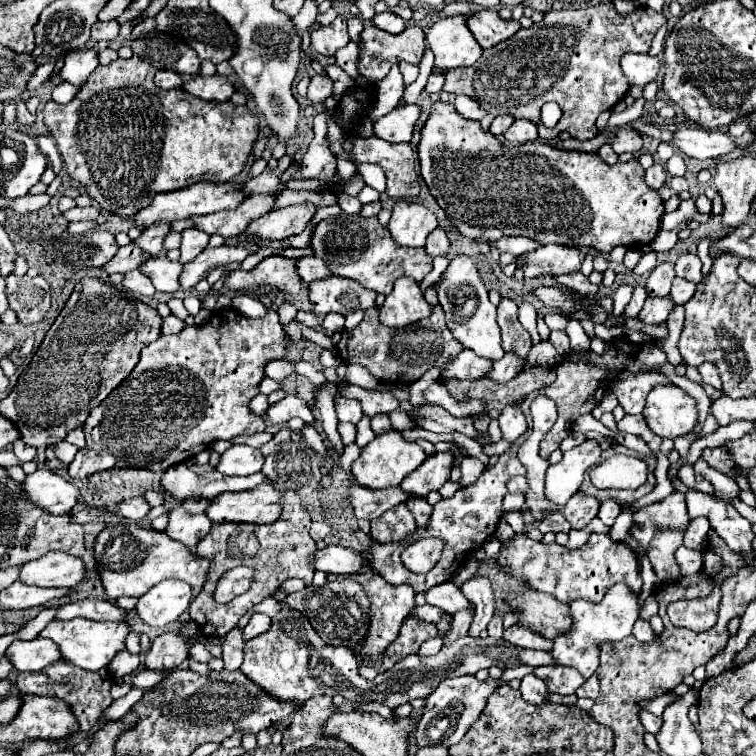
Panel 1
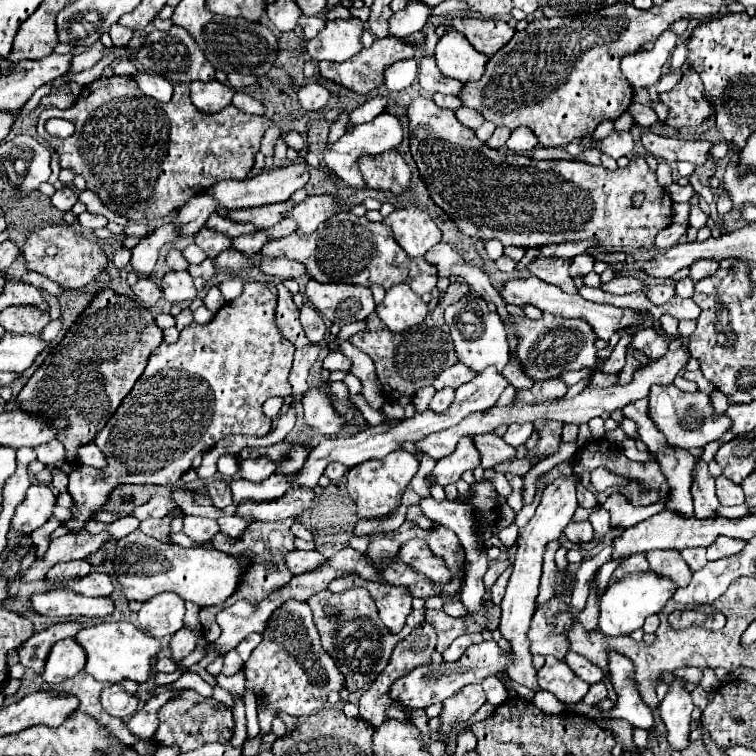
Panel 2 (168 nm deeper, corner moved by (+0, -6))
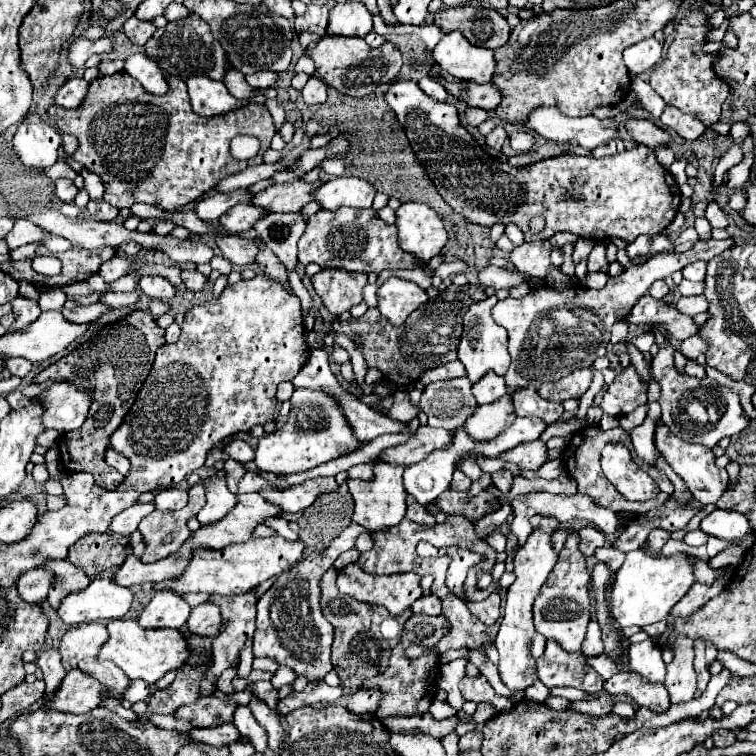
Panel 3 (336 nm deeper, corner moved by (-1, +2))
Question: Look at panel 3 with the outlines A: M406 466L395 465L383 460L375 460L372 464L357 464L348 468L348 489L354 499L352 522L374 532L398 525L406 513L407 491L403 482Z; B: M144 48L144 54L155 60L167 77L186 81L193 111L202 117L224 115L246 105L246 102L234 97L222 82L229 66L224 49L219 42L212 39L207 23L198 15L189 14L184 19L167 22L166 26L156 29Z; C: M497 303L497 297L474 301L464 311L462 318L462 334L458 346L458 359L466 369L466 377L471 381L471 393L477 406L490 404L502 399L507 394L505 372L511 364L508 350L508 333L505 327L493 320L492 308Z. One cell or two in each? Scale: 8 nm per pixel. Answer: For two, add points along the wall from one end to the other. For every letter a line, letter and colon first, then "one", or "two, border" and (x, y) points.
A: two, border (372, 464), (370, 478), (348, 478)
B: two, border (186, 81), (192, 75), (199, 74), (206, 74), (210, 78), (221, 81)
C: two, border (503, 376), (494, 370), (488, 370), (472, 383)

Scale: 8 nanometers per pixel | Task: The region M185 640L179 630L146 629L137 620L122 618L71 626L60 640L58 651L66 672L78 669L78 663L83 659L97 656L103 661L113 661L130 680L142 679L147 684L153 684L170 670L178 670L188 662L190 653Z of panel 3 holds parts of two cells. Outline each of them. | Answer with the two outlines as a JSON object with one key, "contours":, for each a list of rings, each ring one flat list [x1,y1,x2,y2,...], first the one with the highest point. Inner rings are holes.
{"contours":[[[115,619,105,621,108,638,101,646,97,659,113,661,130,680,142,679,147,684,156,683,170,670,178,670,188,662,188,644,183,634,176,629,141,627,137,620]],[[105,621,83,623,67,629,58,646,66,672,78,669,78,663,83,659,95,657,107,638]]]}

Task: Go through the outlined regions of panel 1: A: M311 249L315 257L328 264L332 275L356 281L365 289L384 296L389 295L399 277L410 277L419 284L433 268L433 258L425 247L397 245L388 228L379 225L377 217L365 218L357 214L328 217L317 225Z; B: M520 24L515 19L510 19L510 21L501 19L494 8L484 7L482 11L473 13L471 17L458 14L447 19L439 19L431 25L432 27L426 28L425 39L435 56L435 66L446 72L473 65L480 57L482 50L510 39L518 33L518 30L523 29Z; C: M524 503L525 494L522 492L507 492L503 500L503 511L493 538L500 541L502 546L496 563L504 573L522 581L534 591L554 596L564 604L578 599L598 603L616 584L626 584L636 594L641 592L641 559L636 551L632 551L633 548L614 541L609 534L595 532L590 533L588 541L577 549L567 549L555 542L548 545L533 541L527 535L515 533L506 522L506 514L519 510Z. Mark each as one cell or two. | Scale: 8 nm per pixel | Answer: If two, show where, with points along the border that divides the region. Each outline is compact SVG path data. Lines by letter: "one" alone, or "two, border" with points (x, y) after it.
A: one
B: two, border (467, 17), (467, 28), (482, 49)
C: one

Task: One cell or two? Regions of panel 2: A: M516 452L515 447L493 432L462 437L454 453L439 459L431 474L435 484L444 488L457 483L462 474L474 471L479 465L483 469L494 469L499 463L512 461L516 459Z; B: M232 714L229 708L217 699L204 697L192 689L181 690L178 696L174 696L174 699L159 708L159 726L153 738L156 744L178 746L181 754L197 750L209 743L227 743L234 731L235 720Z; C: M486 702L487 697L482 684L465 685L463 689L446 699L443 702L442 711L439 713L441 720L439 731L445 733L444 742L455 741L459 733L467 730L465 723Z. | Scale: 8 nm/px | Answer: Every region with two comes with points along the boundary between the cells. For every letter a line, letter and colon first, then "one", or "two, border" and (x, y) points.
A: two, border (473, 436), (475, 447), (480, 454), (481, 464)
B: one
C: one

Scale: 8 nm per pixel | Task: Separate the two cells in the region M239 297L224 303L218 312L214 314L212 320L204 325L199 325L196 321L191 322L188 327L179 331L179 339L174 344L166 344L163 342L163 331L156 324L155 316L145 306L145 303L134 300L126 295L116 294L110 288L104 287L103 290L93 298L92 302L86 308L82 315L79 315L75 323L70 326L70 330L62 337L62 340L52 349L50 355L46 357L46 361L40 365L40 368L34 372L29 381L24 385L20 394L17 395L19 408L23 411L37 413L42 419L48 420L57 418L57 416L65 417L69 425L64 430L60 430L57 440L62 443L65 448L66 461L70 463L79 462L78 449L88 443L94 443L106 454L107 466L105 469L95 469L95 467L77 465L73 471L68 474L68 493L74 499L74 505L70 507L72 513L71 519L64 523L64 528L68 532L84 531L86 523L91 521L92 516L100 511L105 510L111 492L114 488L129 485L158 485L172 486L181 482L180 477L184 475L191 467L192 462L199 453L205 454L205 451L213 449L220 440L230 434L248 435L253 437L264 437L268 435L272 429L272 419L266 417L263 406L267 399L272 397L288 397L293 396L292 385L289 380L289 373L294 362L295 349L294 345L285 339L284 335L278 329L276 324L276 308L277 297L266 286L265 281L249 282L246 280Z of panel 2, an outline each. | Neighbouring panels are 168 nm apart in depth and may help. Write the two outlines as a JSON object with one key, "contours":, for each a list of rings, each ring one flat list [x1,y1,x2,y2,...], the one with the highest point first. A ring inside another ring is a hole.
{"contours":[[[246,280,239,297,224,303,218,312,214,314,212,320,204,325,199,325,196,321,191,322,188,327,179,331,179,339,174,344,160,343,156,350,150,354,150,358,145,367,145,371,141,377,134,384,134,388,126,398,122,400,122,403,118,406,115,415,111,416,110,420,107,420,107,425,98,432,98,436,95,436,93,443,100,448,102,452,106,454,107,466,105,469,95,469,95,467,77,465,73,471,68,474,68,493,70,497,74,499,74,505,70,507,70,513,72,513,71,519,64,523,64,528,68,529,68,532,84,531,86,523,91,521,92,516,100,511,105,510,105,506,108,503,111,492,114,492,114,488,129,484,129,485,158,485,158,486,172,486,181,482,180,477,184,475,191,467,192,462,199,453,205,454,205,451,213,449,220,440,223,440,225,436,230,434,248,435,253,437,264,437,268,435,272,429,272,419,266,417,264,414,263,406,267,399,272,397,288,397,293,396,292,385,289,380,289,373,294,362,295,349,294,345,285,339,284,335,278,329,276,324,276,308,277,297,266,286,265,281,261,283,258,281,249,282]],[[110,288,103,290,93,298,82,315,79,315,70,330,62,337,62,340,52,349,46,361,34,372,29,381,17,395,19,408,23,411,37,413,42,419,48,420,65,417,69,425,60,430,57,440,65,448,66,461,79,462,78,449,95,440,98,432,107,425,107,420,115,415,118,406,126,395,132,391,134,384,145,371,150,354,163,342,163,331,156,324,155,316,145,306,145,303,134,300,126,295,116,294]]]}

